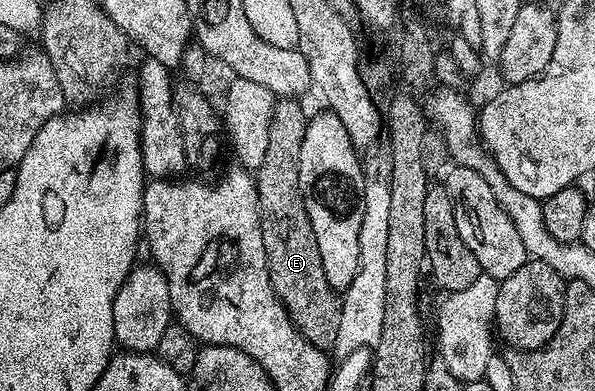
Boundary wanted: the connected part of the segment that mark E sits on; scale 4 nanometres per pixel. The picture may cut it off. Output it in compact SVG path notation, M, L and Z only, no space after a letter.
M283 98L271 109L269 146L265 149L265 159L254 173L255 189L259 195L259 221L269 278L277 298L303 337L313 342L313 346L331 350L337 342L341 300L336 289L331 288L325 278L321 250L317 250L317 238L313 234L313 226L309 222L309 214L299 189L301 138L305 138L309 119L308 113L303 113L299 104L302 103L298 99Z

